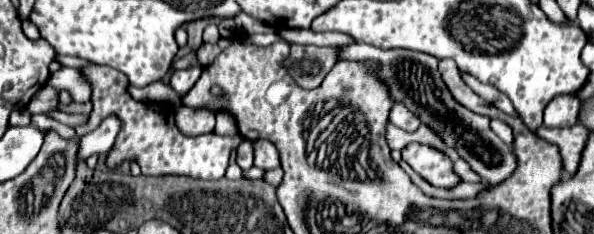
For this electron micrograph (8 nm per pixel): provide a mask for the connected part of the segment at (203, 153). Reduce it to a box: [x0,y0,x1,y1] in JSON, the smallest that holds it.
[76,66,242,180]

